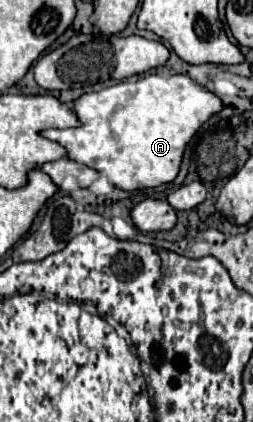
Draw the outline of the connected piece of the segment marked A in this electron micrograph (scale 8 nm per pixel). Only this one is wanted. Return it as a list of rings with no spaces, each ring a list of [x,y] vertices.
[[[148,74],[148,76],[140,76],[138,80],[124,80],[100,92],[82,94],[78,100],[74,100],[72,110],[76,112],[80,126],[62,128],[62,130],[60,128],[44,130],[42,136],[62,144],[70,160],[94,168],[96,172],[106,176],[112,186],[122,190],[144,190],[144,188],[168,184],[176,178],[186,144],[212,114],[222,110],[222,102],[216,94],[196,86],[188,76]]]

